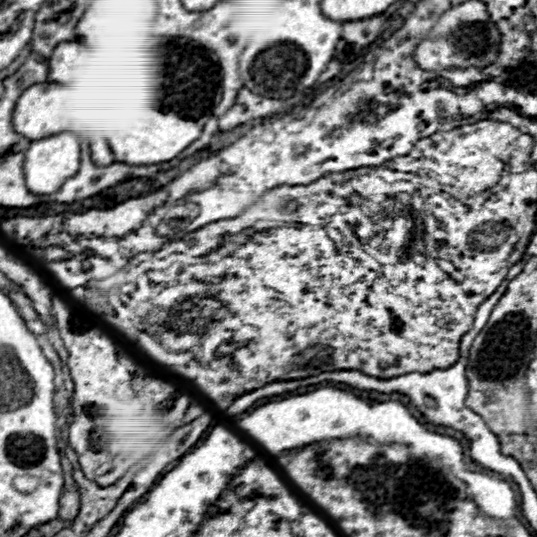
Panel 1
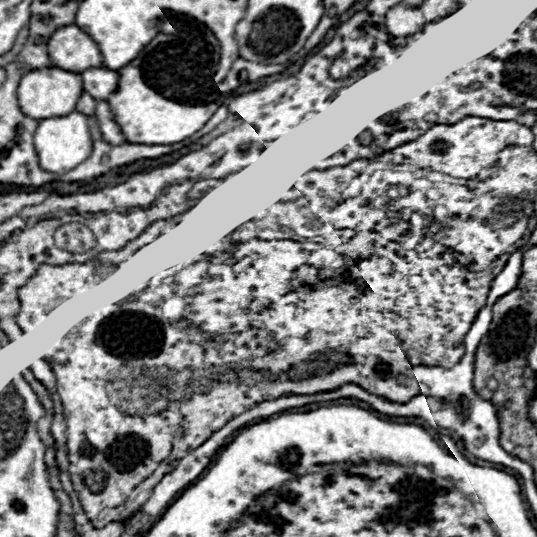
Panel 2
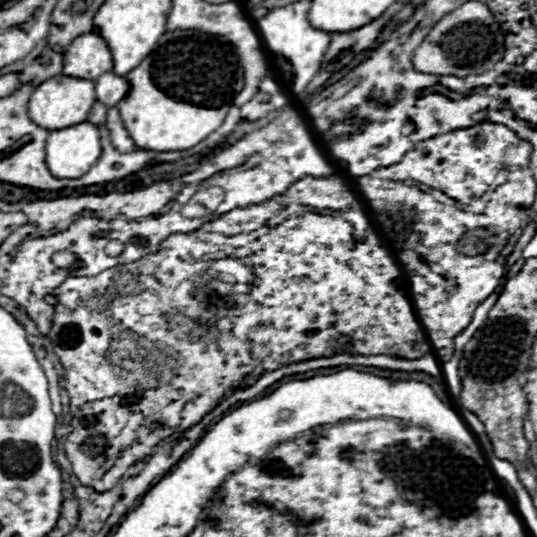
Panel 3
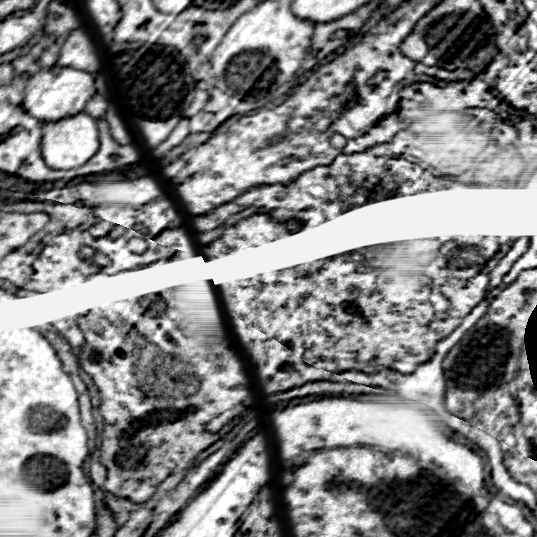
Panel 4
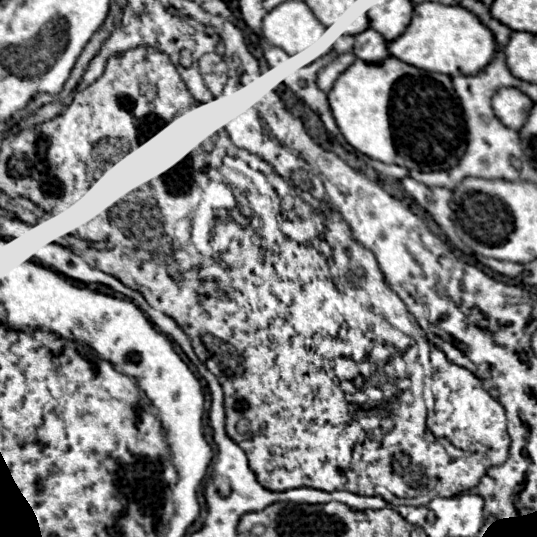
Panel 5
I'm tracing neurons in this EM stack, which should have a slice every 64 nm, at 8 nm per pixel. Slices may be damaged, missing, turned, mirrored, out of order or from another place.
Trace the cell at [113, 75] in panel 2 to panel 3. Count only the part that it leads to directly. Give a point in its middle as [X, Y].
[112, 89]

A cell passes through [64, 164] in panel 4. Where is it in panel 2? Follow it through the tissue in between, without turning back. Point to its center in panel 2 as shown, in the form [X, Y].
[62, 143]

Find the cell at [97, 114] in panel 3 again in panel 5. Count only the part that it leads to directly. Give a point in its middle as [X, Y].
[342, 45]

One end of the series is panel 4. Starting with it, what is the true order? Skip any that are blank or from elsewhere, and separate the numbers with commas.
4, 3, 1, 5, 2

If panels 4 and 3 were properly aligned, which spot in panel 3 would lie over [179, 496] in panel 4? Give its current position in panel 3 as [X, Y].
[142, 481]

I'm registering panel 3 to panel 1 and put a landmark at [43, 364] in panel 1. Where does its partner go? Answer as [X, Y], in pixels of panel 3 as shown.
[33, 375]

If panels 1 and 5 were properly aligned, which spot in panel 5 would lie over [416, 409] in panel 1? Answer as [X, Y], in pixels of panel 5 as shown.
[216, 472]

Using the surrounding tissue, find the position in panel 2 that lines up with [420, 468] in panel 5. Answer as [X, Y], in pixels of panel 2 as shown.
[500, 208]

